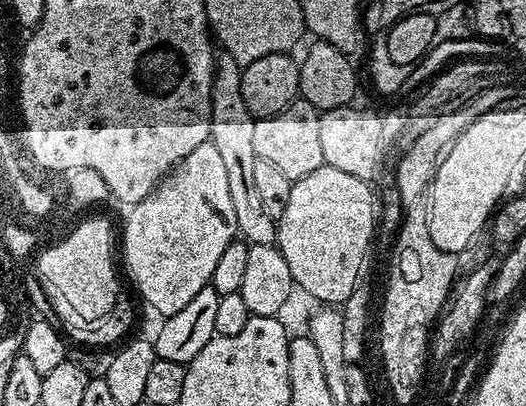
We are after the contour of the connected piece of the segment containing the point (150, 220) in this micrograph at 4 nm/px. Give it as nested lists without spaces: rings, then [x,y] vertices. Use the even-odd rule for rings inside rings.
[[[210,141],[199,144],[199,148],[195,148],[195,152],[191,152],[191,156],[187,156],[178,166],[173,167],[172,171],[161,179],[161,183],[141,202],[135,203],[128,213],[129,219],[125,222],[125,262],[129,265],[130,272],[133,273],[133,282],[137,285],[138,292],[145,297],[146,304],[154,306],[161,316],[179,312],[179,308],[187,308],[187,304],[191,304],[191,300],[195,300],[197,293],[212,283],[215,263],[219,260],[219,256],[223,256],[223,248],[227,248],[227,244],[231,244],[238,237],[235,208],[231,205],[231,191],[227,189],[227,171],[225,171],[223,159],[215,148],[215,144]]]

